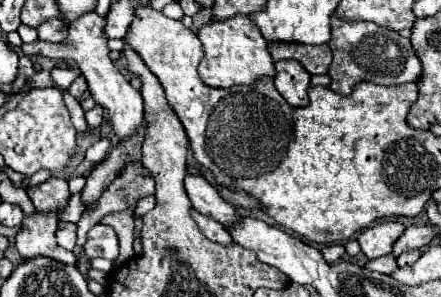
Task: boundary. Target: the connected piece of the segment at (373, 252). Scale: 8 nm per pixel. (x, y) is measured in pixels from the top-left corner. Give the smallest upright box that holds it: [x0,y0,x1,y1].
[357,220,405,260]

